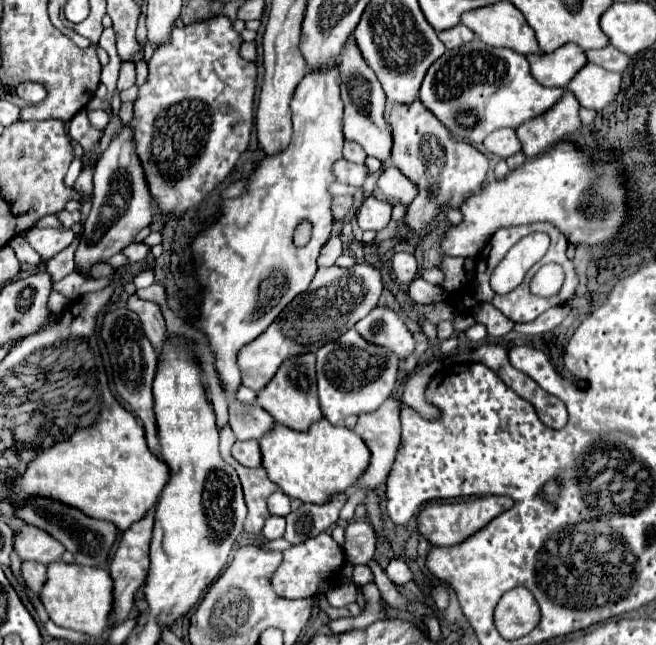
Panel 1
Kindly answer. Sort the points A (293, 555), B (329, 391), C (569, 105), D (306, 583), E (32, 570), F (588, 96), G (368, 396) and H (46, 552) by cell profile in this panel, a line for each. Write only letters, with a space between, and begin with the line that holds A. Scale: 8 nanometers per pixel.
A D
B G
C
E
F
H

